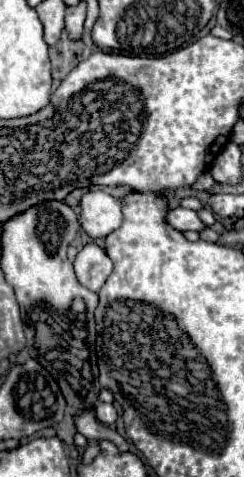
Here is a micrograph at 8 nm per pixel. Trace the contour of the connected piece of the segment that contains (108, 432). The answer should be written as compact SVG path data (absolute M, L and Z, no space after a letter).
M83 412L81 416L75 418L75 424L77 424L77 430L79 430L83 436L87 436L89 440L97 440L97 442L109 440L109 442L113 442L113 444L118 447L120 452L129 450L129 444L125 438L113 430L113 428L101 426L101 422L95 420L93 412Z

